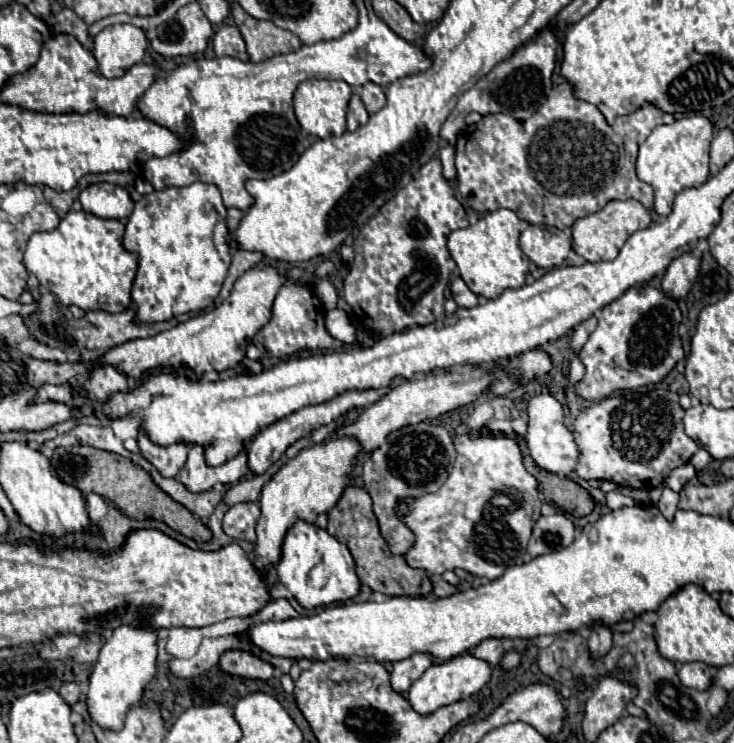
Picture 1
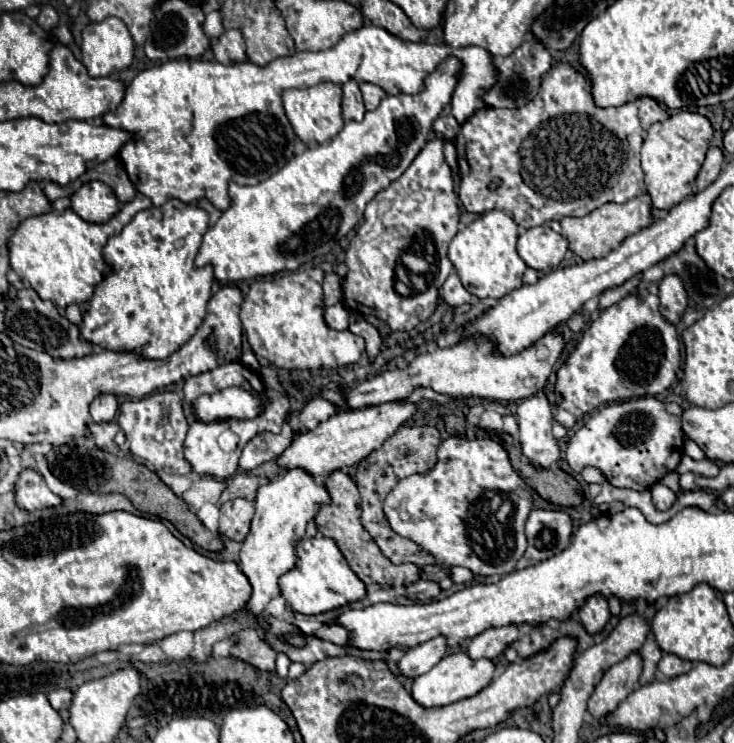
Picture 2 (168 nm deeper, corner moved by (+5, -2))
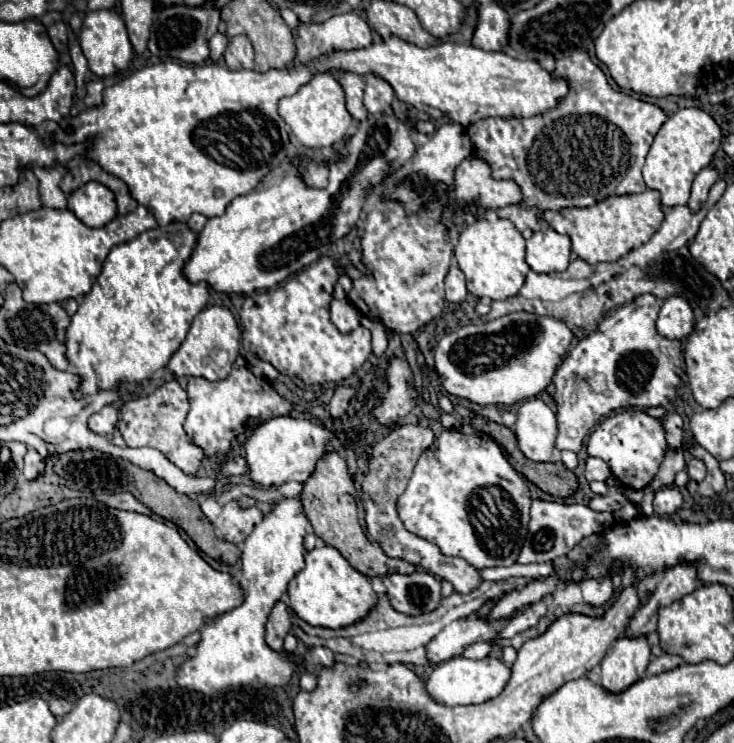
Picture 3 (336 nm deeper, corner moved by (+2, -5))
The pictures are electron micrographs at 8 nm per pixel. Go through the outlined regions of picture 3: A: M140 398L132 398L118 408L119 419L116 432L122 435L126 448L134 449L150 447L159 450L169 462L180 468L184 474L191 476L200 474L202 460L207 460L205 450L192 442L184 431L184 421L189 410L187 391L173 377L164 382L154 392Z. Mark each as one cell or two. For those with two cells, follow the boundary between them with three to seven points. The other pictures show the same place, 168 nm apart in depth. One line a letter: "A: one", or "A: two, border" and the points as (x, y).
A: one

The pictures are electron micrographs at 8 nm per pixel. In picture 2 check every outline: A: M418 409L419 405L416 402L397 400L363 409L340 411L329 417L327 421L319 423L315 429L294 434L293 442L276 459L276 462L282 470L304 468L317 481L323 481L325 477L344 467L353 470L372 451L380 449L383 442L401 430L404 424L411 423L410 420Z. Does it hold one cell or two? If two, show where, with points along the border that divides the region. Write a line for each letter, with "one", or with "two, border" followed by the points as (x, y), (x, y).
A: one

